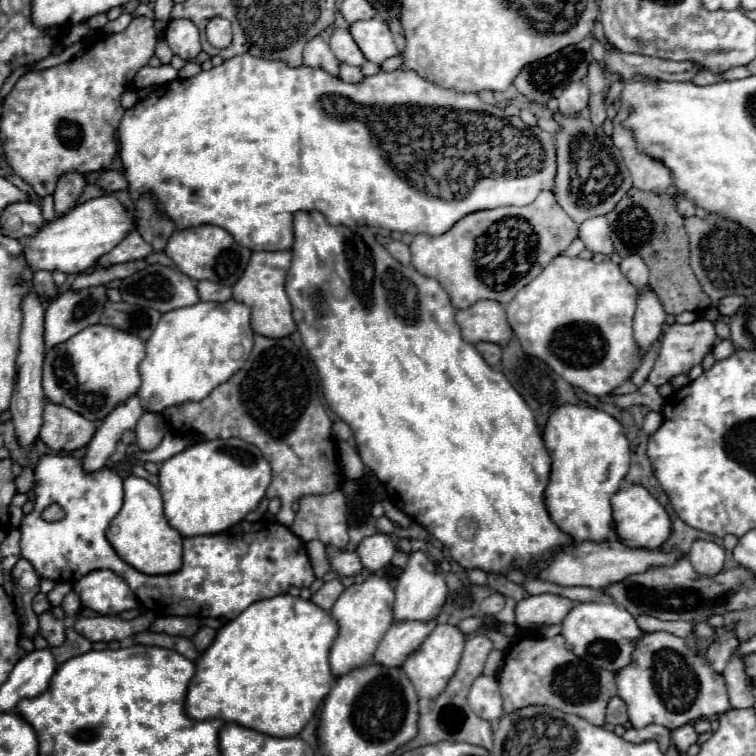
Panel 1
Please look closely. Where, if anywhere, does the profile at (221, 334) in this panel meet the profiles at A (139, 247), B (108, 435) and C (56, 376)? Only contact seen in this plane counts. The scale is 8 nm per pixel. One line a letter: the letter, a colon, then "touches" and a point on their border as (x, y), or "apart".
A: apart
B: touches (140, 402)
C: touches (139, 367)

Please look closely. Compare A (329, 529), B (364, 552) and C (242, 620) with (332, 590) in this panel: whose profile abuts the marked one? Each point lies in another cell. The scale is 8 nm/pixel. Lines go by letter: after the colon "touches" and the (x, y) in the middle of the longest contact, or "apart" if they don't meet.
A: apart
B: apart
C: touches (318, 606)

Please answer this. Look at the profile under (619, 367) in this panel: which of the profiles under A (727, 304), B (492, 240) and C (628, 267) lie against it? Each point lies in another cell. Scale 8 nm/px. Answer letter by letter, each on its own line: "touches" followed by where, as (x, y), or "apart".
A: apart
B: touches (533, 279)
C: touches (627, 278)

